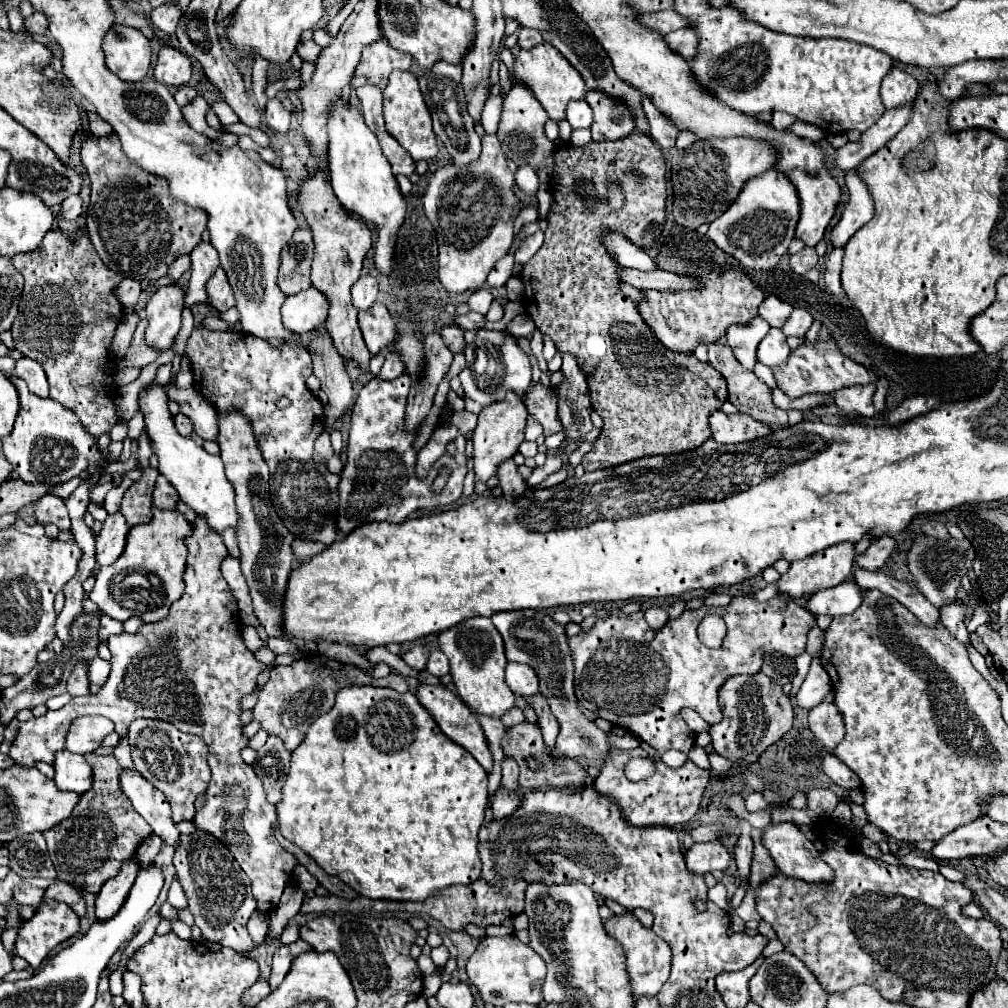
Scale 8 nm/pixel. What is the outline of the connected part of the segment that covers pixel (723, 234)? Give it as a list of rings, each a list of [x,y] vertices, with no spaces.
[[[776,167],[766,169],[762,175],[752,177],[742,187],[738,199],[724,211],[716,221],[710,223],[708,237],[728,255],[736,257],[742,265],[752,269],[772,269],[780,257],[788,251],[790,241],[794,239],[794,229],[800,219],[798,191]]]

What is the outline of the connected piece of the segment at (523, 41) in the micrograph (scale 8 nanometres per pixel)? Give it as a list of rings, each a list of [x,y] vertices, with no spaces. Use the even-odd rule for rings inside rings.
[[[522,29],[520,31],[520,37],[518,37],[518,45],[522,49],[532,49],[534,45],[538,45],[542,41],[544,39],[542,39],[542,33],[538,29]]]

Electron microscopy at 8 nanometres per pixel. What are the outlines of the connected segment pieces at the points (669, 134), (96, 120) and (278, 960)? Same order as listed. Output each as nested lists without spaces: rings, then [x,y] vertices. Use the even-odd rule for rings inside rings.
[[[642,95],[642,107],[646,111],[646,119],[650,123],[650,137],[662,147],[662,149],[670,149],[676,143],[678,137],[678,127],[674,127],[674,123],[662,113],[658,111],[658,107],[652,105],[652,99],[648,95]]]
[[[88,113],[88,127],[90,127],[90,133],[96,137],[108,137],[112,131],[112,127],[98,113]]]
[[[296,941],[296,943],[290,943],[290,945],[280,945],[274,953],[274,965],[272,965],[272,975],[270,975],[270,987],[276,989],[282,979],[288,975],[290,967],[292,967],[292,961],[304,953],[304,951],[312,951],[312,947],[304,941]]]

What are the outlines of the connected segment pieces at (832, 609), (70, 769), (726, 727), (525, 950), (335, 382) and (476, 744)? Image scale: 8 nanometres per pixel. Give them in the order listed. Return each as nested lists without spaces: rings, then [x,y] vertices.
[[[844,581],[832,589],[822,589],[806,597],[804,607],[814,615],[842,617],[854,613],[862,603],[860,587],[854,581]]]
[[[62,749],[58,751],[54,769],[56,769],[54,781],[60,791],[72,791],[76,795],[84,795],[86,791],[92,789],[92,769],[82,755]]]
[[[762,673],[728,677],[720,689],[720,709],[724,715],[722,721],[710,727],[712,747],[718,755],[734,761],[740,769],[748,769],[766,747],[776,743],[792,727],[794,719],[788,695]]]
[[[516,935],[482,937],[476,951],[472,953],[472,957],[466,963],[466,973],[468,973],[468,979],[480,989],[484,1003],[492,1003],[494,1007],[504,1007],[506,1003],[518,1003],[518,1001],[526,1001],[526,1003],[542,1001],[542,983],[546,977],[546,963],[540,955],[534,955],[534,951],[530,951],[530,947],[524,945]]]
[[[320,323],[316,329],[316,337],[306,343],[312,363],[314,375],[322,381],[322,391],[328,395],[326,415],[332,419],[340,419],[352,403],[354,389],[352,381],[344,369],[344,359],[336,351],[332,337],[326,329],[326,323]]]
[[[420,685],[416,691],[420,703],[430,711],[430,715],[436,719],[436,723],[440,725],[440,729],[458,745],[462,745],[466,751],[470,751],[474,755],[474,759],[490,773],[492,769],[492,753],[488,747],[488,741],[484,737],[484,731],[478,723],[478,717],[460,701],[460,697],[456,697],[452,691],[448,691],[442,685]]]

